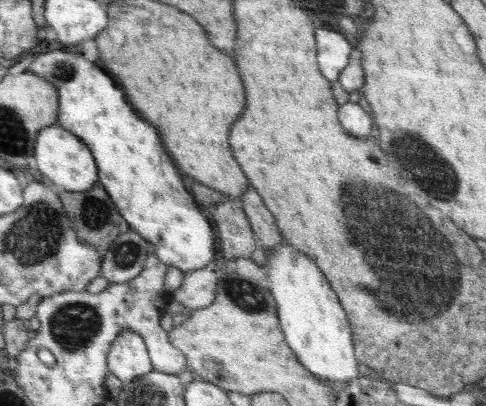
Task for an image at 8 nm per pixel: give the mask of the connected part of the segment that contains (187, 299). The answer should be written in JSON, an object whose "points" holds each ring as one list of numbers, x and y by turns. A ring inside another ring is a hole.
{"points":[[213,267,186,272,181,287,171,295,171,298,190,310,205,308,215,300,217,281,220,277]]}

